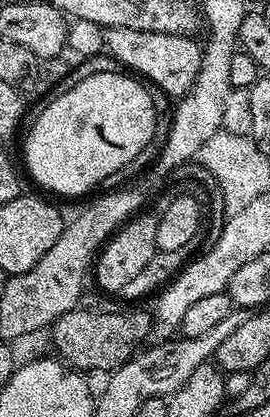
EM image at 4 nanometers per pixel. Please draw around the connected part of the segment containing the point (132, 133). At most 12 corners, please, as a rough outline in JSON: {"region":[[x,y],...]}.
{"region":[[89,76],[36,116],[23,158],[75,198],[149,144],[147,86]]}

